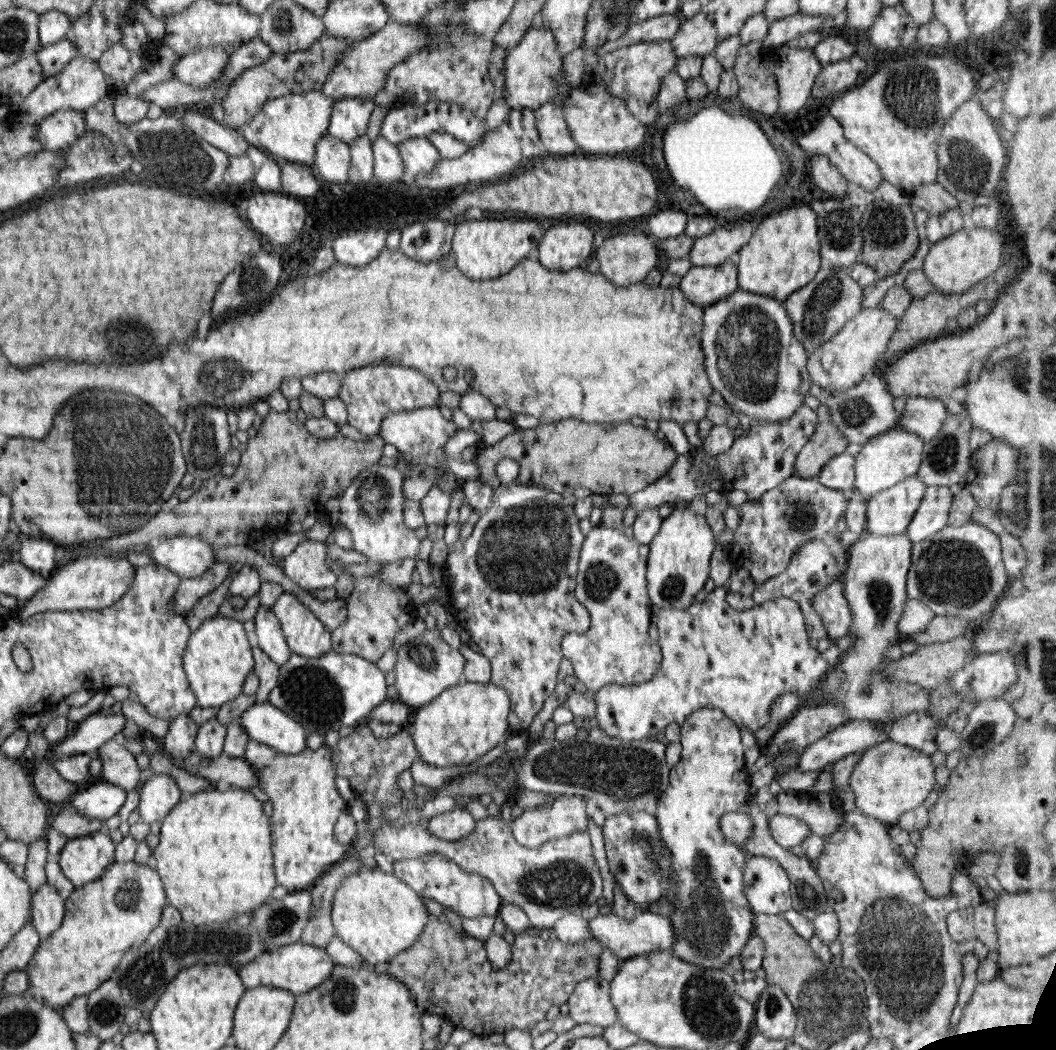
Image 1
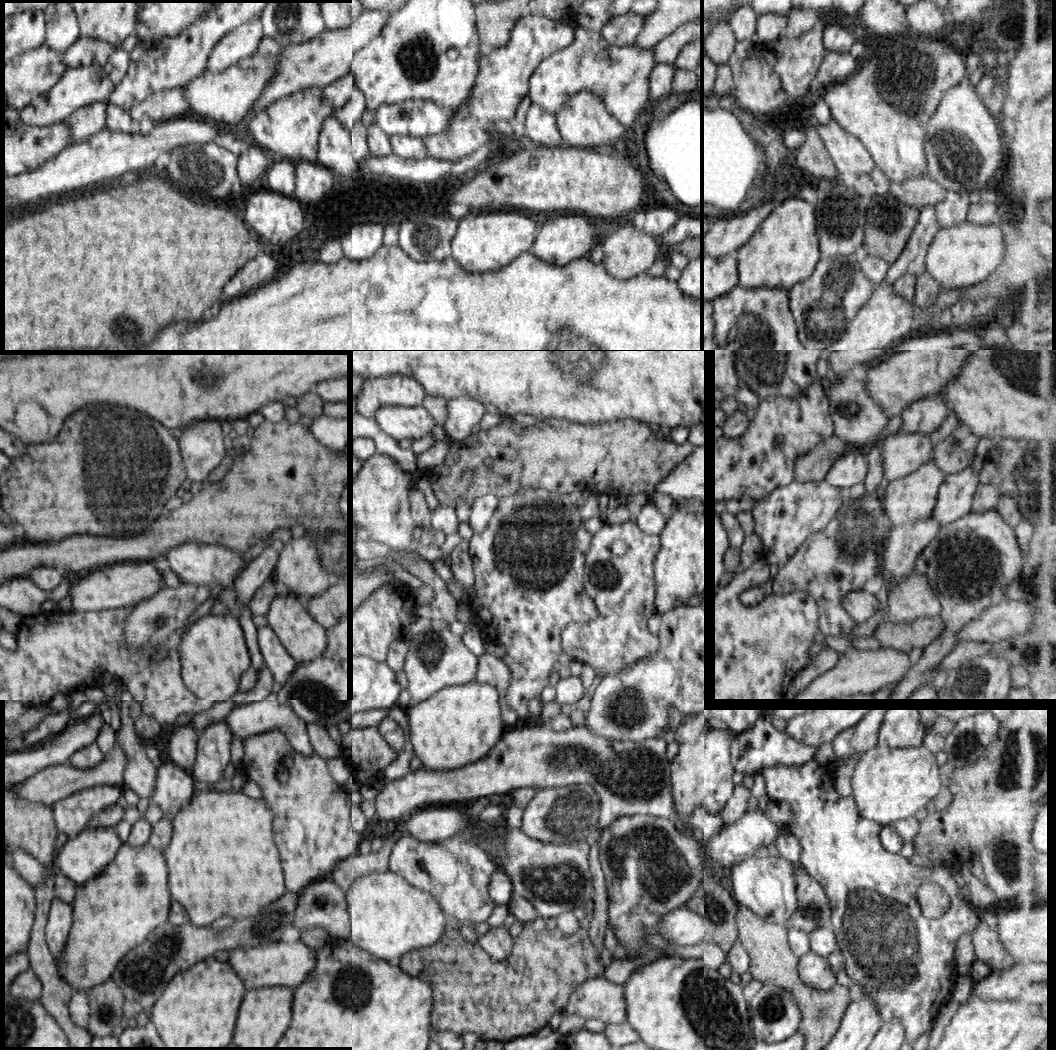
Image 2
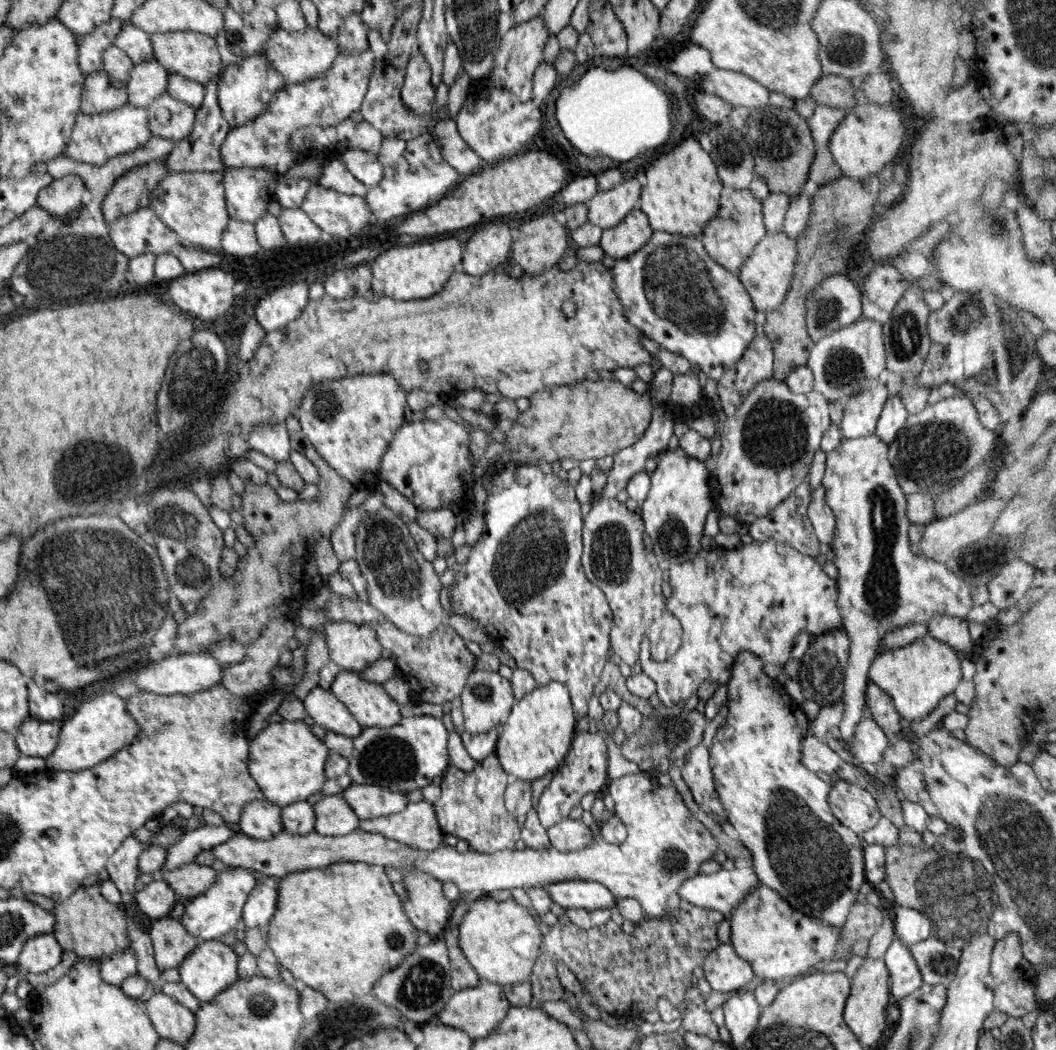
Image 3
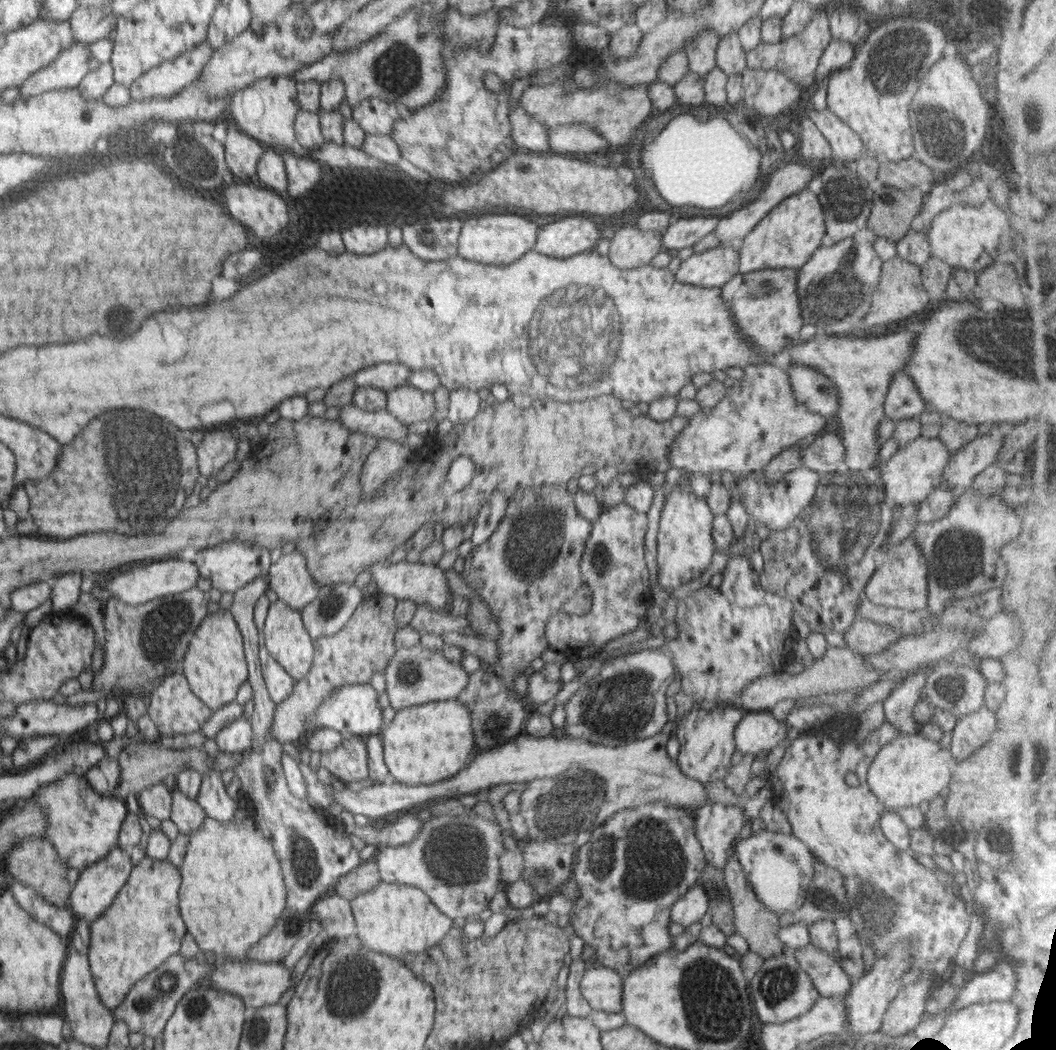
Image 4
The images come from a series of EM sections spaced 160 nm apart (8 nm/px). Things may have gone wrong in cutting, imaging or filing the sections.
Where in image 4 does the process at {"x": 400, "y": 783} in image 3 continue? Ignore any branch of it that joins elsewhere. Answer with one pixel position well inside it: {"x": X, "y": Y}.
{"x": 357, "y": 709}

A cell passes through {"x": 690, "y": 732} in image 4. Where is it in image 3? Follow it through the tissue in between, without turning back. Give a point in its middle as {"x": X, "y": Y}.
{"x": 779, "y": 807}

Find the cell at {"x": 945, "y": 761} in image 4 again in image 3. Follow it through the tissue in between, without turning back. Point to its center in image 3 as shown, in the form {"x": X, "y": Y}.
{"x": 916, "y": 677}

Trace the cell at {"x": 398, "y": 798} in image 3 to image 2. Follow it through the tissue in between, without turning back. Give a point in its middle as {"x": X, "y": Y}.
{"x": 257, "y": 718}

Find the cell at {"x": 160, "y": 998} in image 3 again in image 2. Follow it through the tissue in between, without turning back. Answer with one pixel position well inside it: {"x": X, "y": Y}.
{"x": 59, "y": 923}

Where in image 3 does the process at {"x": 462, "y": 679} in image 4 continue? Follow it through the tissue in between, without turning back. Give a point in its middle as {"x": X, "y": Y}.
{"x": 487, "y": 701}

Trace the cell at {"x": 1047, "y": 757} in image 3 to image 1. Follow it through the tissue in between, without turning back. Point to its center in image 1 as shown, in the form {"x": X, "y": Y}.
{"x": 974, "y": 922}

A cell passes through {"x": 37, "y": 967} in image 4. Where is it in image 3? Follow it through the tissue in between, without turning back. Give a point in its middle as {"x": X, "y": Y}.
{"x": 87, "y": 1028}

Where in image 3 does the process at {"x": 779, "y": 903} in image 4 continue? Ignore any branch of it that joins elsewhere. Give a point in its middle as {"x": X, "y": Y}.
{"x": 854, "y": 806}

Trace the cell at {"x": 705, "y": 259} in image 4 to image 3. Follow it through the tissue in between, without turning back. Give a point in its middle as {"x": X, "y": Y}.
{"x": 635, "y": 231}

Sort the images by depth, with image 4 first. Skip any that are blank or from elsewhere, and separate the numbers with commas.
4, 2, 1, 3

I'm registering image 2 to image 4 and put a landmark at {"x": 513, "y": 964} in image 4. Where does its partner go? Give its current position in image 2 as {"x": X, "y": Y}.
{"x": 527, "y": 972}

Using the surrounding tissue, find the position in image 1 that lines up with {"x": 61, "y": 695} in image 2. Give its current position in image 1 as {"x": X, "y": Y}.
{"x": 67, "y": 691}

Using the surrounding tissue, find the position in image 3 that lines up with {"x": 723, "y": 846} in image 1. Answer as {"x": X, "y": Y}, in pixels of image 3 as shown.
{"x": 795, "y": 773}

